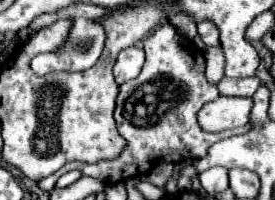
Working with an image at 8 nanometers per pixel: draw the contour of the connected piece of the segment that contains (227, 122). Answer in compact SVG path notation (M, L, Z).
M220 96L198 112L198 124L206 132L222 132L230 128L240 128L250 122L252 98L226 98Z

